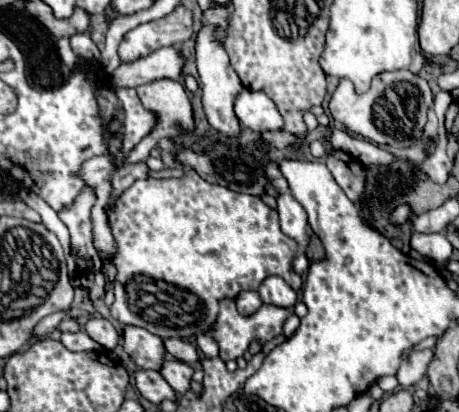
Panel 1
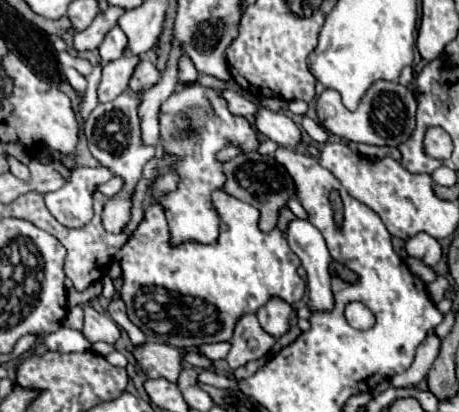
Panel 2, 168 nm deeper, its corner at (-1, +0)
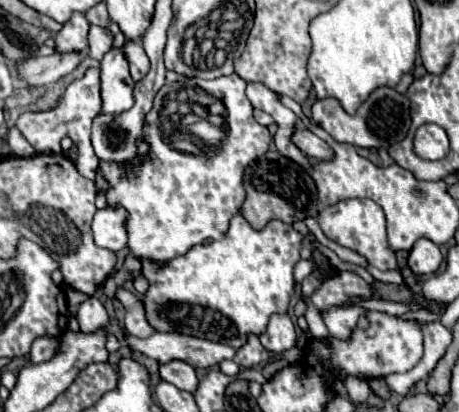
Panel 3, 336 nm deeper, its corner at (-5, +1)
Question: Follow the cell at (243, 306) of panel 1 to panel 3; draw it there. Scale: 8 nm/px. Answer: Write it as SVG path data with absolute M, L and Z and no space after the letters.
M251 335L249 341L247 341L247 345L241 347L241 349L237 349L237 355L233 357L233 361L237 365L245 367L245 369L251 369L251 367L255 367L259 363L267 363L269 359L271 359L271 355L261 347L259 337L255 337L255 335Z

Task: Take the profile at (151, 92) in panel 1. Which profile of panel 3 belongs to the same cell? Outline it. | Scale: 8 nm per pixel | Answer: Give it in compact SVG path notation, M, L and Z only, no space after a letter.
M127 41L127 43L121 47L121 53L123 53L123 57L125 57L127 63L129 63L131 77L133 77L135 81L141 81L141 79L147 75L147 71L149 71L149 59L147 59L147 55L145 55L143 45L133 43L133 41Z

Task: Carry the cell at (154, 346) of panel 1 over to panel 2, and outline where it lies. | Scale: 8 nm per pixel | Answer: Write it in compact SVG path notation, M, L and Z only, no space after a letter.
M147 340L133 346L133 356L147 378L167 378L175 382L181 372L181 352L169 344Z

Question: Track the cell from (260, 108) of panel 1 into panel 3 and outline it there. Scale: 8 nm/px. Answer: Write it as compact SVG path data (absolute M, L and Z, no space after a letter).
M297 129L293 135L293 141L307 157L313 157L317 161L331 161L335 155L333 149L309 129Z

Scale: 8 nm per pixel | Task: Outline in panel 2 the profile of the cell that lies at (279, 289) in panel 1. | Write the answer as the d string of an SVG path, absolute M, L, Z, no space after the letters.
M271 296L269 302L257 310L257 318L259 318L259 322L261 322L261 326L263 326L265 332L269 332L271 336L279 338L289 328L289 316L291 316L291 312L293 312L291 304L287 304L279 296Z

